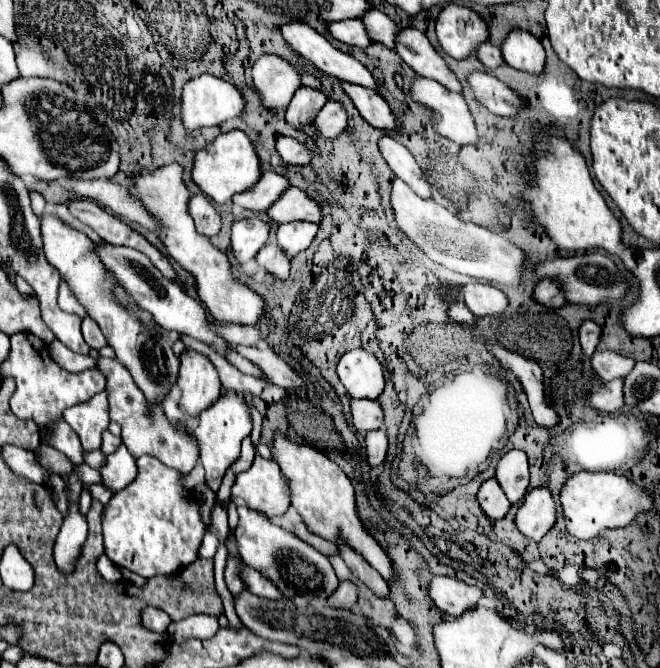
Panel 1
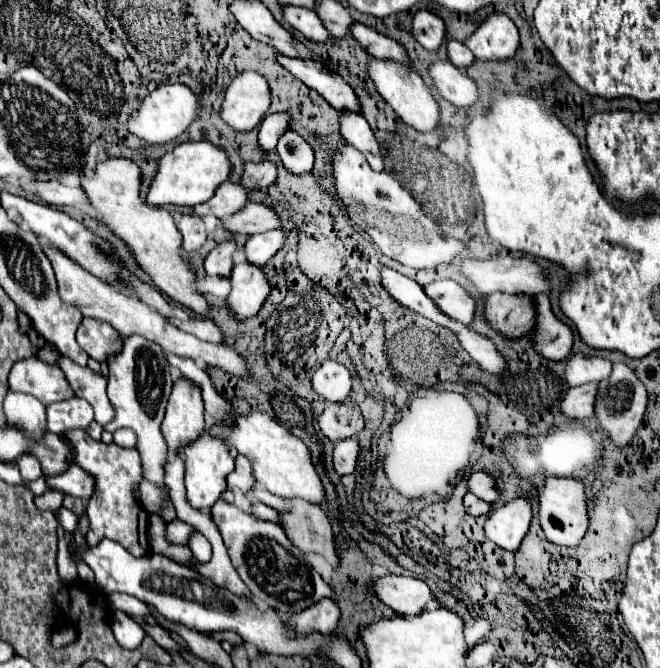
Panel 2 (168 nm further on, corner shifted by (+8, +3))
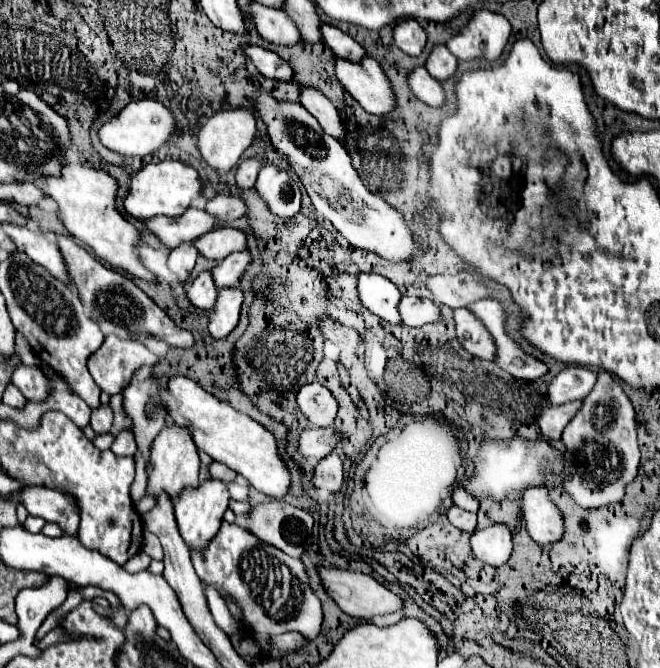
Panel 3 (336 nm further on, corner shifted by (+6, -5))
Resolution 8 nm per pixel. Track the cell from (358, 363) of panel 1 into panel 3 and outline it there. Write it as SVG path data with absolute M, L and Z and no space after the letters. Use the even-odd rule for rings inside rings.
M317 381L307 383L299 389L297 405L303 411L303 415L309 419L311 427L333 425L337 409L339 409L337 399L333 397L333 393Z

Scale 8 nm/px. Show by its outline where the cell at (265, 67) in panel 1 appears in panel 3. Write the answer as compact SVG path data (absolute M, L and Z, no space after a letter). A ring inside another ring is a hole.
M235 107L235 109L225 109L215 115L211 115L199 129L199 151L201 157L221 175L229 171L233 165L237 165L239 157L243 151L253 143L257 135L257 117L251 109L247 107Z

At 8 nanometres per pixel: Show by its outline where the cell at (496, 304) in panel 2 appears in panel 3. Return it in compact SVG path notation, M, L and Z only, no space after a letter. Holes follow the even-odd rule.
M465 307L455 309L455 325L457 325L457 337L461 345L469 349L469 353L483 357L491 363L497 359L497 345L491 333L469 309Z

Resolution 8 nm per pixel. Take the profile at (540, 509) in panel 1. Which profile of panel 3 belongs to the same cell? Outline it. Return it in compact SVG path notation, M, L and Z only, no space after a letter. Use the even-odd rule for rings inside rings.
M503 523L477 529L471 535L471 547L477 559L495 567L505 565L513 553L513 531Z

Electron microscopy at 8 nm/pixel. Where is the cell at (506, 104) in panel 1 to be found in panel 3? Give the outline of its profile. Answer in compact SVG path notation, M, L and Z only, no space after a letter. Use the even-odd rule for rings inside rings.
M415 67L409 73L409 87L413 89L413 93L423 103L427 103L431 107L443 107L445 105L445 91L443 91L441 81L431 77L425 67Z

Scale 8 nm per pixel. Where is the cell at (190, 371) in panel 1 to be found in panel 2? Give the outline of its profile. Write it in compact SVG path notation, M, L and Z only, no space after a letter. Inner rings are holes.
M181 377L173 385L173 393L167 403L167 413L161 425L161 433L167 441L169 455L177 455L179 449L193 443L201 431L205 431L201 389L189 379Z

